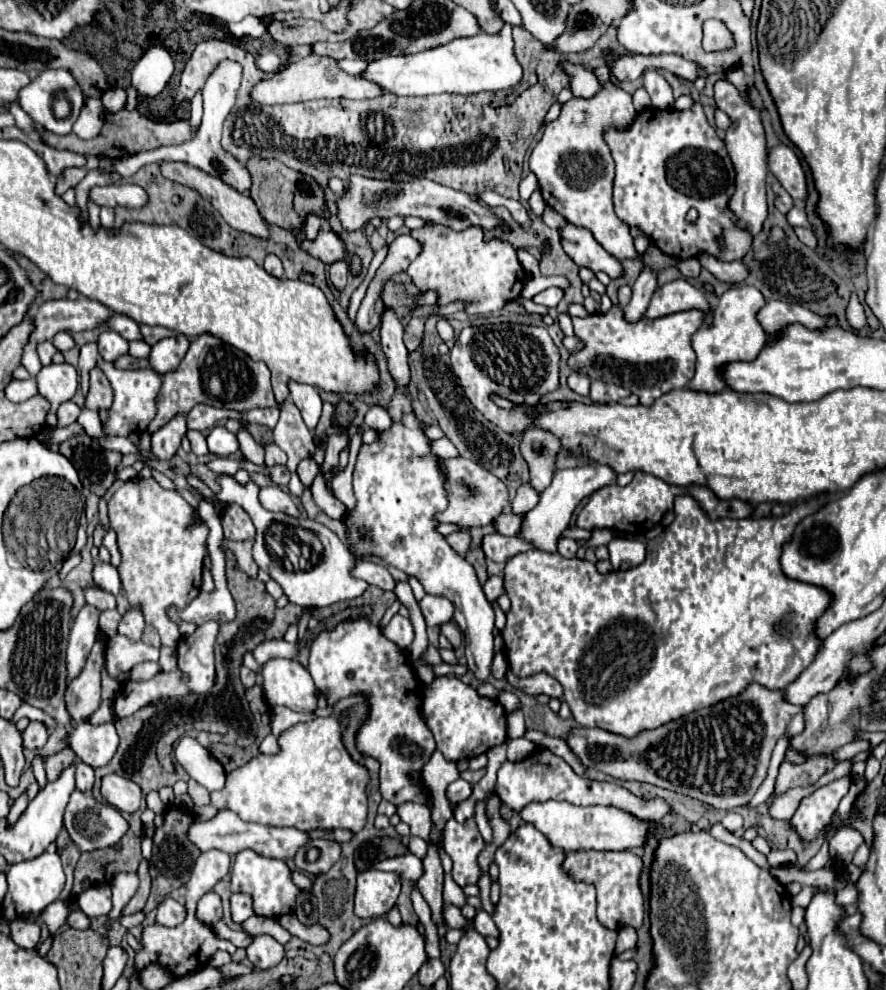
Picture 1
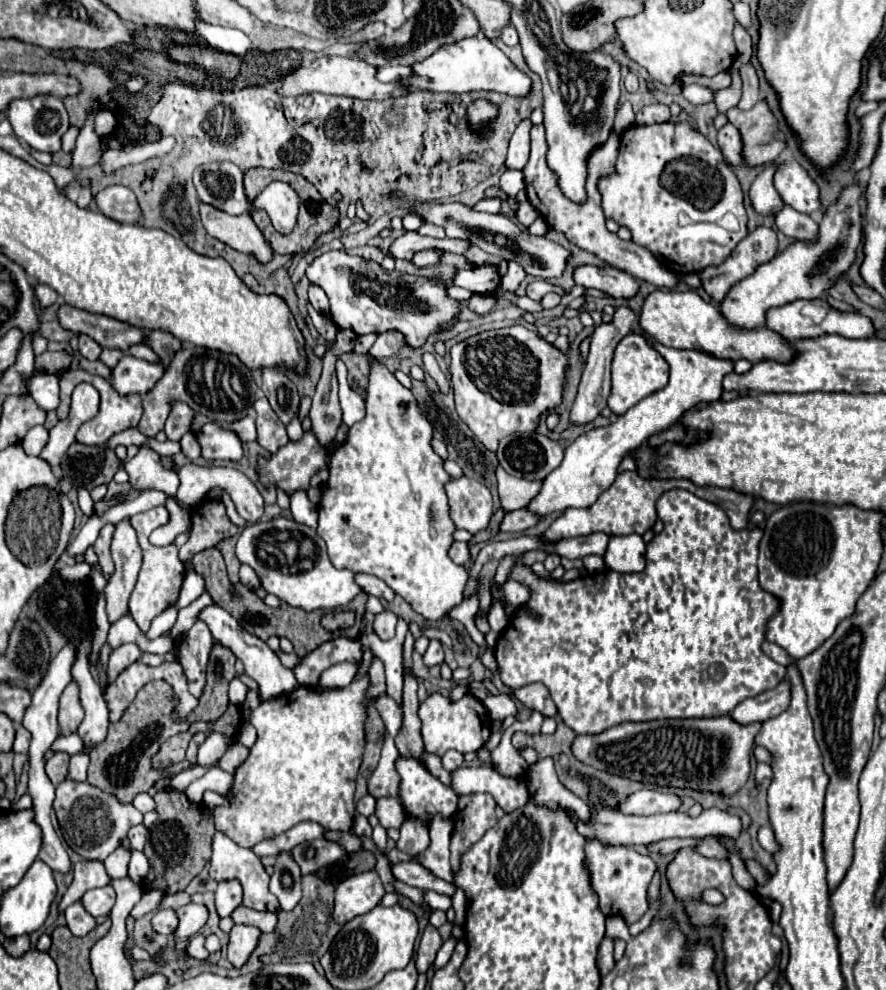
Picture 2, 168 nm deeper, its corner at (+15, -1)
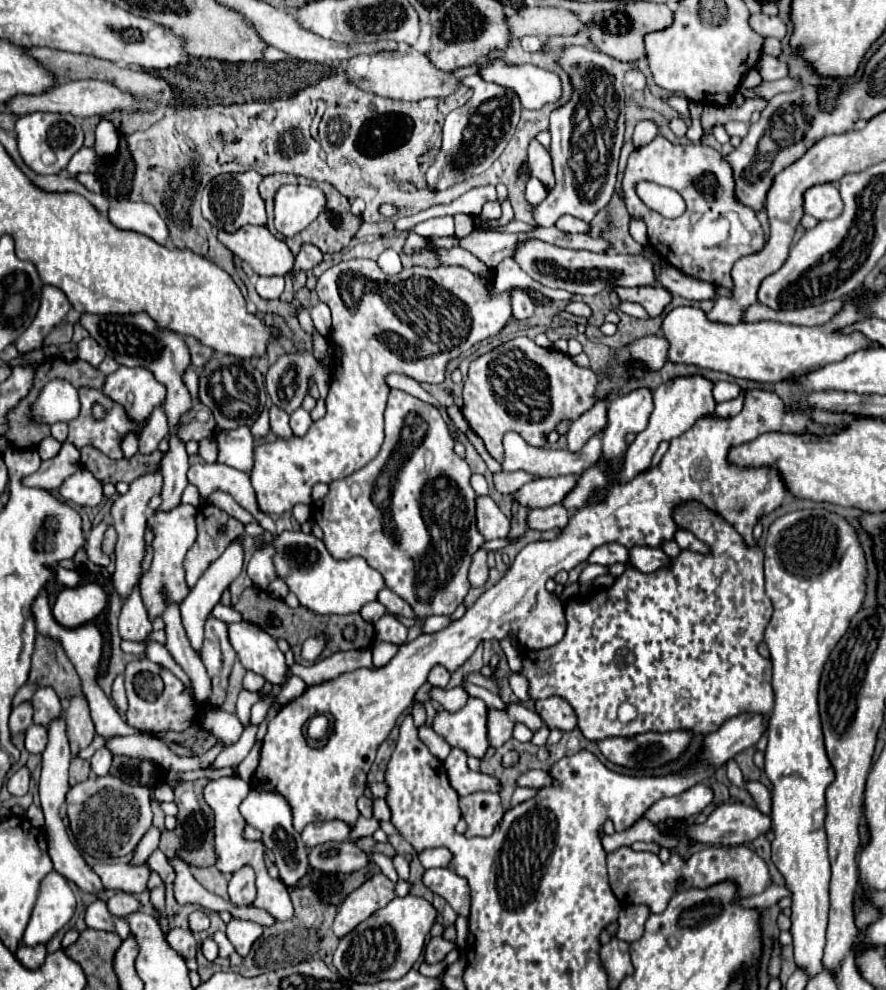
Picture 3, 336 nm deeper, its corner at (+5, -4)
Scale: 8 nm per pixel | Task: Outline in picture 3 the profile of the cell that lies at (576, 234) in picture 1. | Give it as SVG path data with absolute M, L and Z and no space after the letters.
M643 285L643 287L613 287L619 299L639 303L651 317L657 317L663 307L671 301L671 293L661 285Z

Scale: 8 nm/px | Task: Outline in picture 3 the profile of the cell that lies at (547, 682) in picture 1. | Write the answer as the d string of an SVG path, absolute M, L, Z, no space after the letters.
M561 697L537 699L535 701L535 711L541 715L543 723L549 729L571 731L577 725L577 717L575 717L573 707L565 699L561 699Z

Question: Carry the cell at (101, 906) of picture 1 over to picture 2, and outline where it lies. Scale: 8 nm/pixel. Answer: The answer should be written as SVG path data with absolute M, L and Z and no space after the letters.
M105 886L105 888L95 888L95 890L89 890L85 892L85 896L81 898L83 900L83 906L85 910L91 914L91 916L107 916L115 904L115 890L111 886Z

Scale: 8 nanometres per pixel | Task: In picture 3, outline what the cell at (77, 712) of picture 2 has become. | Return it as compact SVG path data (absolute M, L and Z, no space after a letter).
M77 695L65 705L65 723L67 723L67 737L71 743L73 755L77 755L79 749L85 749L93 737L95 737L95 727L89 715L89 705L87 699Z

